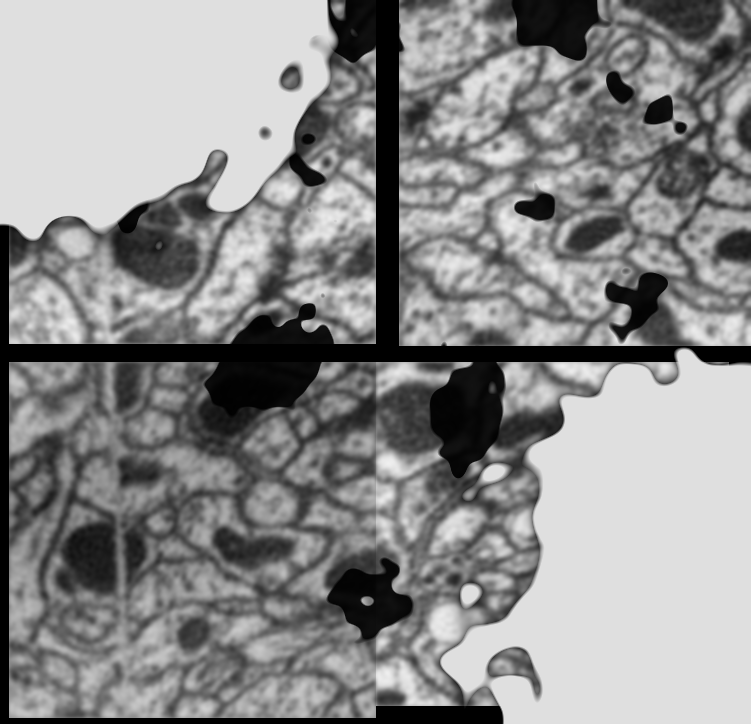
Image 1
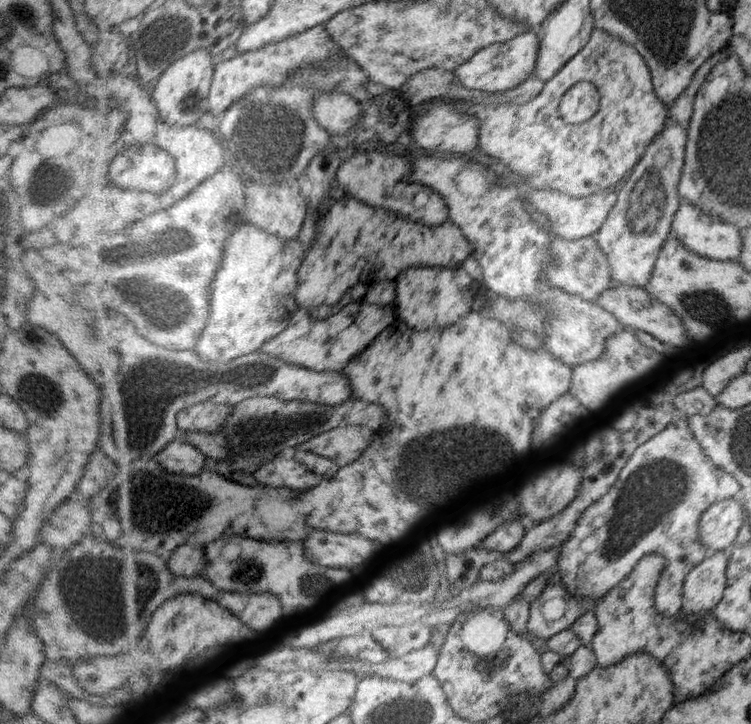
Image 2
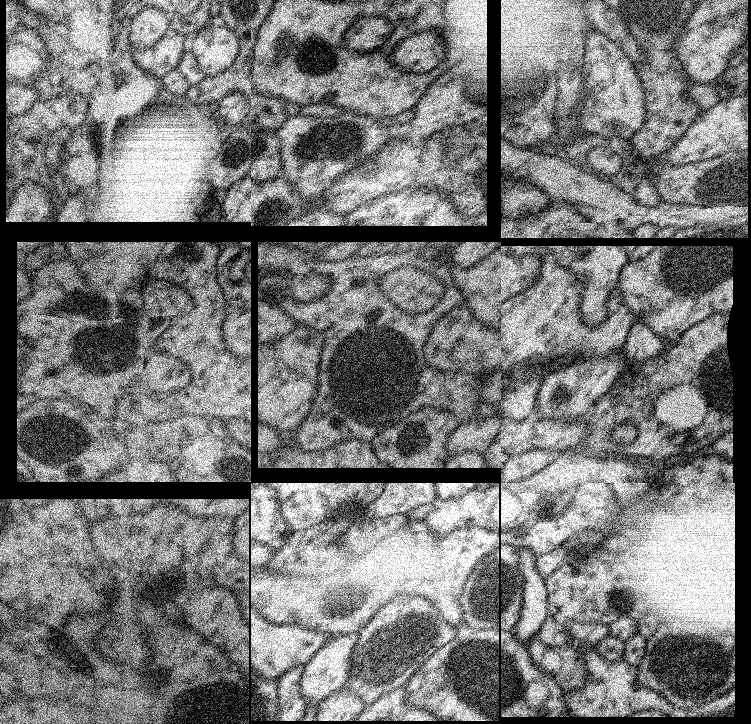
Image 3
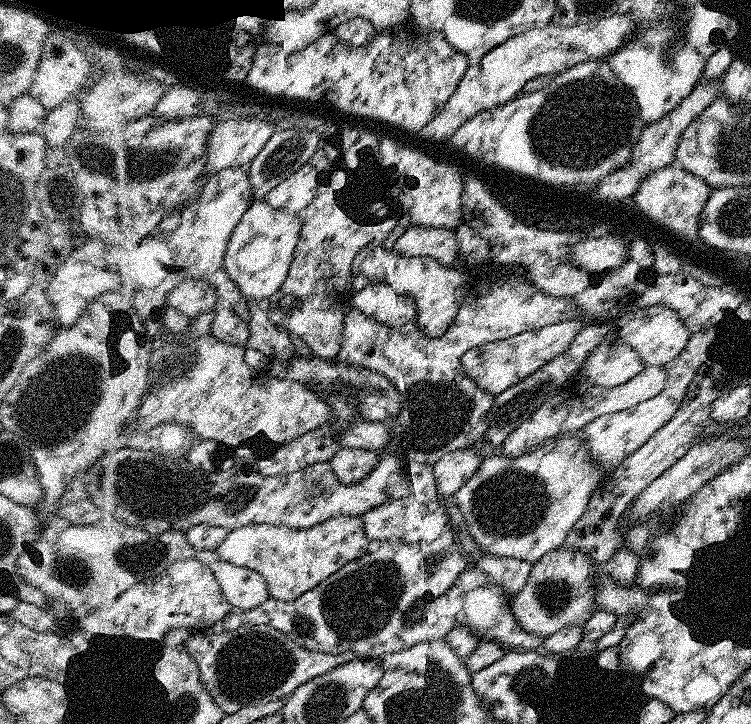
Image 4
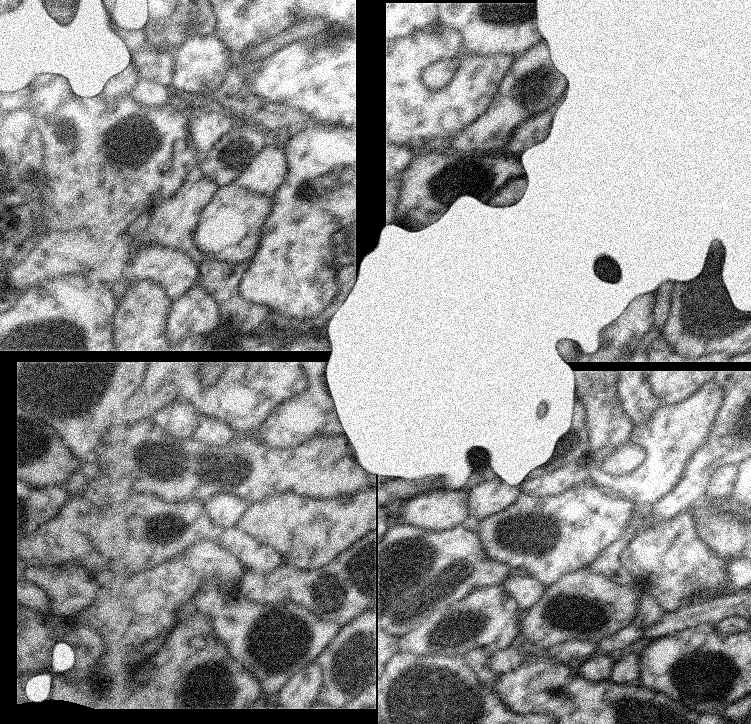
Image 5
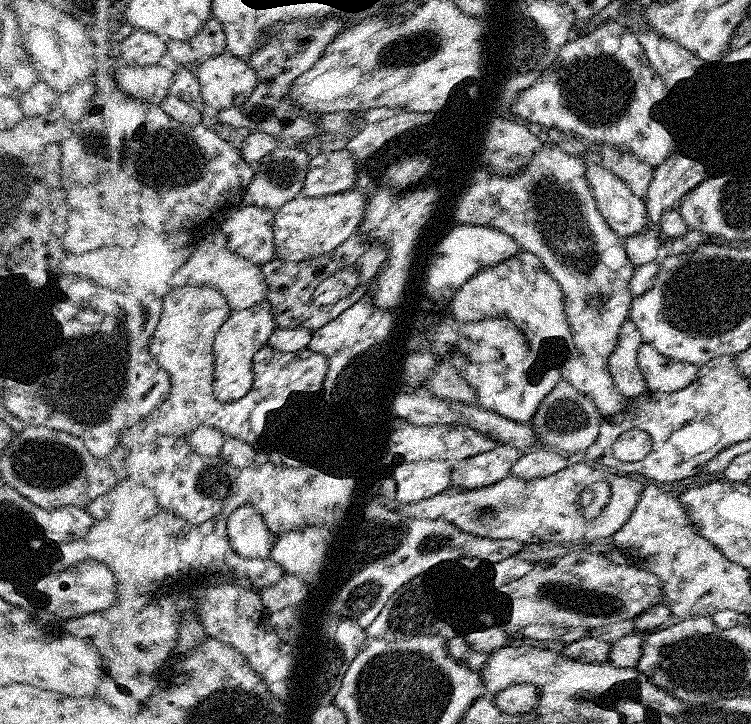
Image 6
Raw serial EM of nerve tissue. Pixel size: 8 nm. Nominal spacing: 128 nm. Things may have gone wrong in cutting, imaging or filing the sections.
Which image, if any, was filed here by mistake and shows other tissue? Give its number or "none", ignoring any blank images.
none

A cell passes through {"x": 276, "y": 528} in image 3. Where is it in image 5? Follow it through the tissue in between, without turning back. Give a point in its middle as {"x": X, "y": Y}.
{"x": 227, "y": 510}

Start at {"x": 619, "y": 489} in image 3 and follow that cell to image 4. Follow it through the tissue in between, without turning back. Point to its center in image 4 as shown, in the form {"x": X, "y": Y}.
{"x": 526, "y": 506}

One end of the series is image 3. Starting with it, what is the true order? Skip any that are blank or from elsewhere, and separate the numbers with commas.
3, 6, 5, 4, 2, 1

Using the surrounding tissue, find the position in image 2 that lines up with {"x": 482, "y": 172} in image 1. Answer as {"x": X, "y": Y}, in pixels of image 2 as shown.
{"x": 463, "y": 181}

